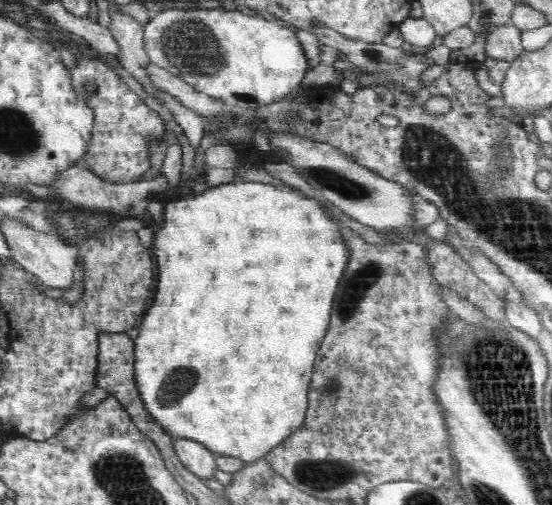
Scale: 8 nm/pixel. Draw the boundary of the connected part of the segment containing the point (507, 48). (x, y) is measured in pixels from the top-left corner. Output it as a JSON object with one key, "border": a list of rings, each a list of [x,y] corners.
{"border":[[[512,23],[494,26],[485,43],[487,57],[511,62],[524,50],[520,43],[520,32]]]}

